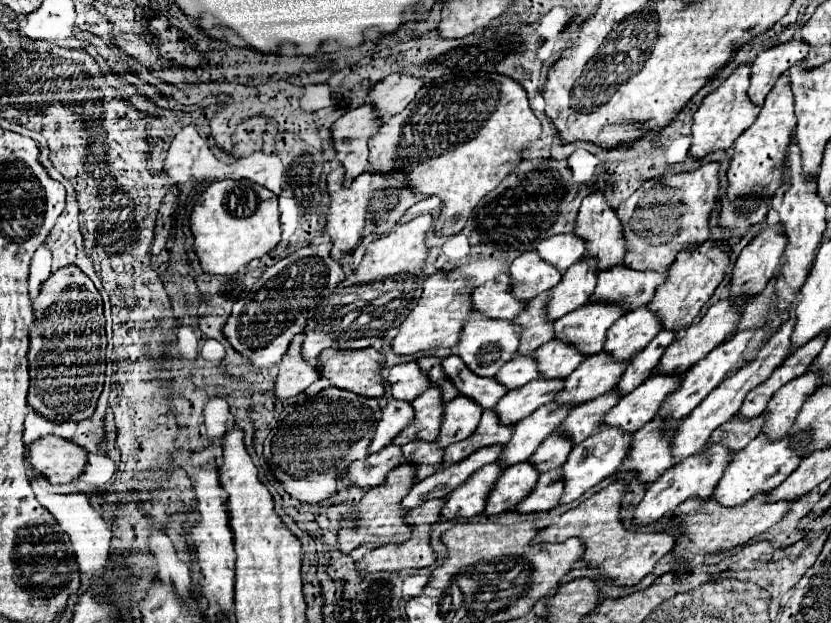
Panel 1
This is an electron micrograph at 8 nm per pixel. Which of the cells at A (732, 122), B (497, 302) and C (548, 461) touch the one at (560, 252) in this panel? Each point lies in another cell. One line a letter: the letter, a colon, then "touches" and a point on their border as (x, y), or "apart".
A: apart
B: apart
C: apart

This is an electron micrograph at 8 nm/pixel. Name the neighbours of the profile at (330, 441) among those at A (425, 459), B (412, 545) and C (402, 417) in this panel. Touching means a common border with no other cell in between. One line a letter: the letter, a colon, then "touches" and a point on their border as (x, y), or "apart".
A: apart
B: apart
C: touches (375, 431)

